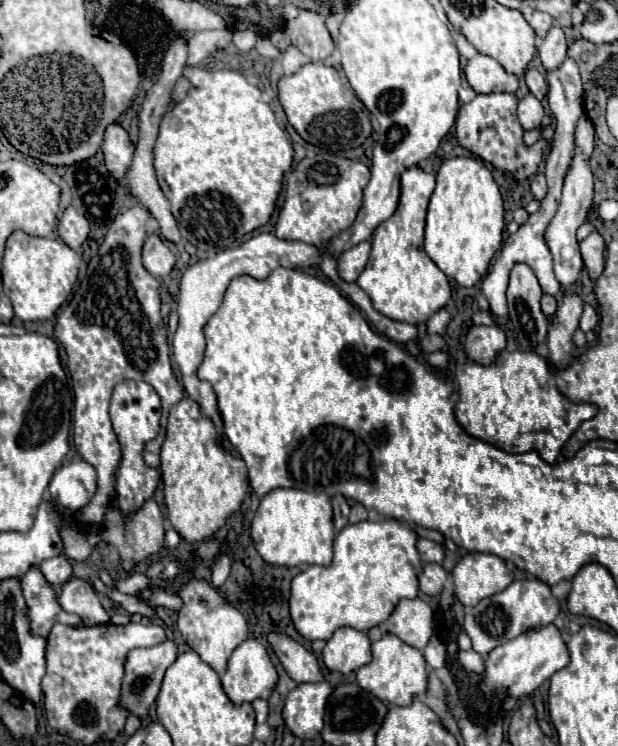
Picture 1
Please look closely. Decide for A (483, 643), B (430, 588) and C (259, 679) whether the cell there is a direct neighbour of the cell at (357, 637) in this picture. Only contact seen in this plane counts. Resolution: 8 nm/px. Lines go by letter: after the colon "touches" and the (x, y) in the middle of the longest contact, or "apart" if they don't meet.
A: apart
B: apart
C: apart

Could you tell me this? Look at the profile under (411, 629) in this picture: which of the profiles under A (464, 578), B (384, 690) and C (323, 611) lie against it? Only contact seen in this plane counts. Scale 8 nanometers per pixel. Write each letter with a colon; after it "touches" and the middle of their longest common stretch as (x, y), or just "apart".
A: apart
B: touches (403, 640)
C: touches (395, 606)

